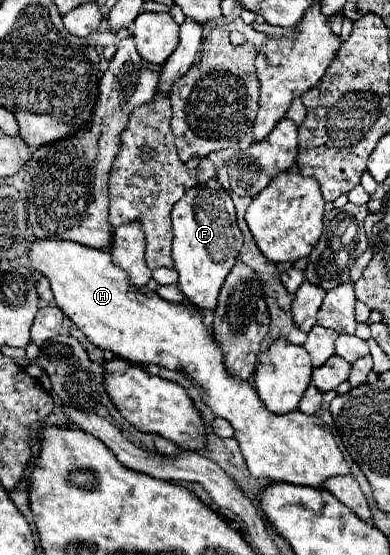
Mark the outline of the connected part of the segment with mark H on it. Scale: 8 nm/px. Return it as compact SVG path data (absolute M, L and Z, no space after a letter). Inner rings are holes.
M34 240L30 248L30 266L50 278L58 308L92 344L134 364L152 362L170 370L184 370L202 388L202 400L212 412L234 426L234 436L254 478L320 490L328 478L350 474L350 466L332 430L318 416L306 416L300 410L278 416L266 410L250 382L226 374L222 352L212 338L212 328L200 320L200 314L190 314L192 310L182 304L162 300L146 286L132 286L128 276L112 264L108 250L96 250L66 240Z

